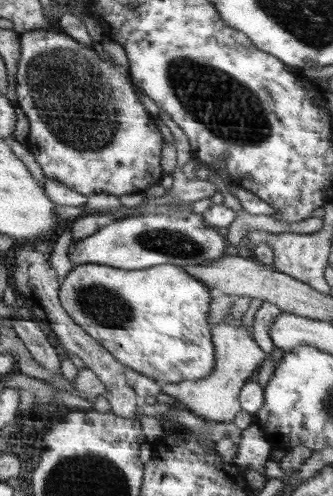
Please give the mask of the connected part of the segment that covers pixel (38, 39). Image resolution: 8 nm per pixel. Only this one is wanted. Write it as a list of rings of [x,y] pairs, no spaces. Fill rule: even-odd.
[[[35,29],[19,37],[21,57],[17,61],[17,104],[29,119],[30,132],[25,141],[41,165],[44,176],[62,182],[67,188],[86,196],[93,192],[106,192],[113,196],[141,193],[151,184],[160,184],[161,148],[163,138],[157,130],[157,122],[139,102],[131,84],[127,82],[128,70],[116,64],[115,59],[105,52],[110,60],[79,40],[60,30]]]

